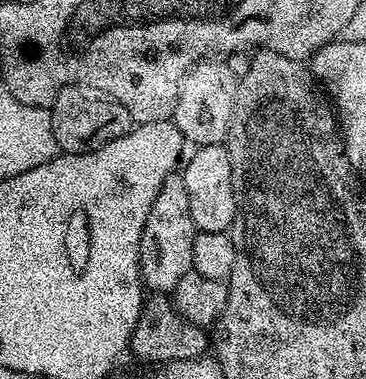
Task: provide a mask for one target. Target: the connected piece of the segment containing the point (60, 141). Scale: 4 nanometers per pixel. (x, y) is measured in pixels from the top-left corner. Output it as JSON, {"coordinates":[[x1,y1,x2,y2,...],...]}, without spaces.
{"coordinates":[[66,86,57,92,49,107,56,147,64,154,88,154,125,136,133,123,125,104,100,96,86,86]]}

